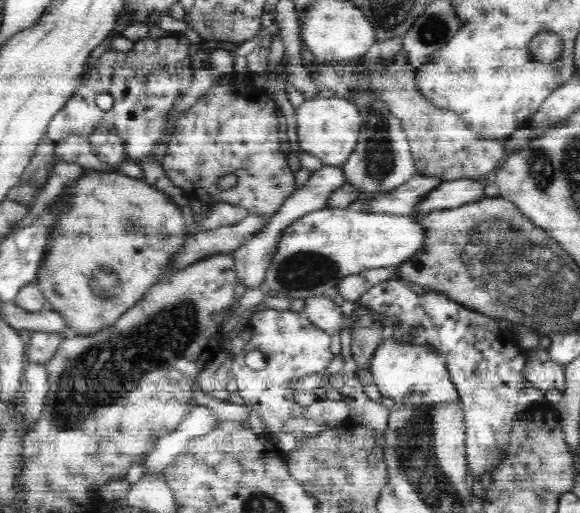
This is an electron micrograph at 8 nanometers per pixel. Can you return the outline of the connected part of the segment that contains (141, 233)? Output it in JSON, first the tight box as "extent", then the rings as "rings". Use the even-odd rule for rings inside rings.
{"extent":[35,171,189,336],"rings":[[[86,171],[83,176],[69,187],[63,189],[61,194],[57,196],[58,202],[62,202],[62,209],[56,214],[54,223],[48,228],[48,236],[46,237],[46,250],[43,260],[40,261],[39,270],[37,270],[37,278],[35,282],[39,285],[44,297],[53,305],[61,316],[64,316],[66,325],[68,326],[70,336],[83,336],[84,333],[95,333],[99,329],[103,329],[112,324],[125,309],[131,308],[133,304],[152,285],[157,284],[159,280],[163,280],[165,276],[169,276],[175,270],[171,270],[169,262],[177,256],[177,250],[189,239],[189,232],[186,232],[186,221],[183,217],[181,208],[174,202],[171,202],[164,192],[153,188],[147,184],[145,180],[141,181],[137,177],[131,177],[114,171],[101,172]]]}

